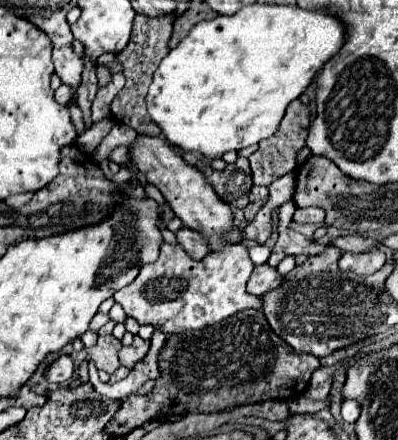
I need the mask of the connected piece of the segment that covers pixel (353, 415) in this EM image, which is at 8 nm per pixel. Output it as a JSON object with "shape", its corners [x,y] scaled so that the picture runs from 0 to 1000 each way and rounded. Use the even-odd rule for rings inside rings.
{"shape":[[[869,907],[859,916],[859,952],[869,961],[889,961],[899,952],[899,943],[905,943],[905,916],[894,916],[884,907]]]}

